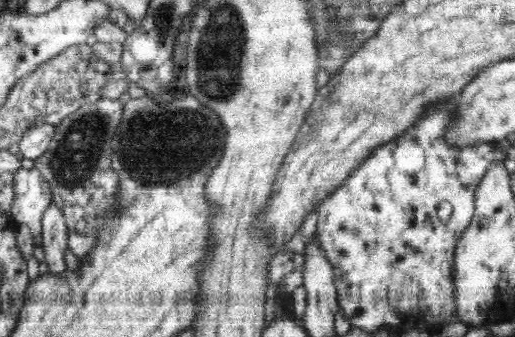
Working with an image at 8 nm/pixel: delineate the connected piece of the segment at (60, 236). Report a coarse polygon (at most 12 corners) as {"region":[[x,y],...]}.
{"region":[[54,203],[43,214],[41,233],[48,272],[68,270],[64,216]]}

